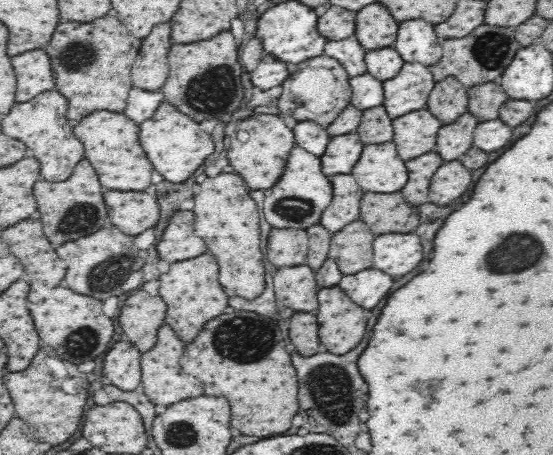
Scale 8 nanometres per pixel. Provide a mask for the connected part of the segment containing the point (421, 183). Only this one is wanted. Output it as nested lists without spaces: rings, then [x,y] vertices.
[[[429,152],[429,154],[423,154],[415,160],[407,160],[407,170],[409,170],[409,182],[405,184],[403,188],[403,194],[405,194],[405,200],[407,202],[413,202],[413,204],[425,204],[427,202],[427,190],[429,190],[429,184],[431,184],[431,176],[435,174],[444,160],[435,154],[435,152]]]

